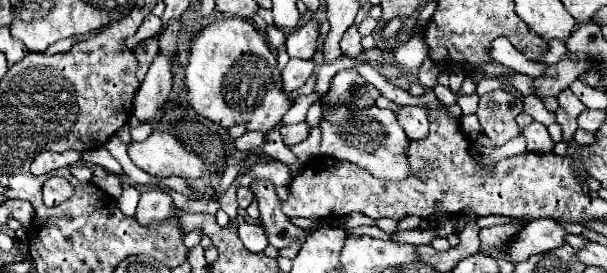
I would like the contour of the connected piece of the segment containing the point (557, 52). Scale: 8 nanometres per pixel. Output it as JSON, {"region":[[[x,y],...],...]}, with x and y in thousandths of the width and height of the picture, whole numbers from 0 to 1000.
{"region":[[[909,150],[906,165],[903,165],[903,187],[886,216],[890,231],[916,231],[919,216],[929,216],[929,201],[936,201],[936,187],[932,187],[932,165],[929,158],[923,158],[923,150]]]}

